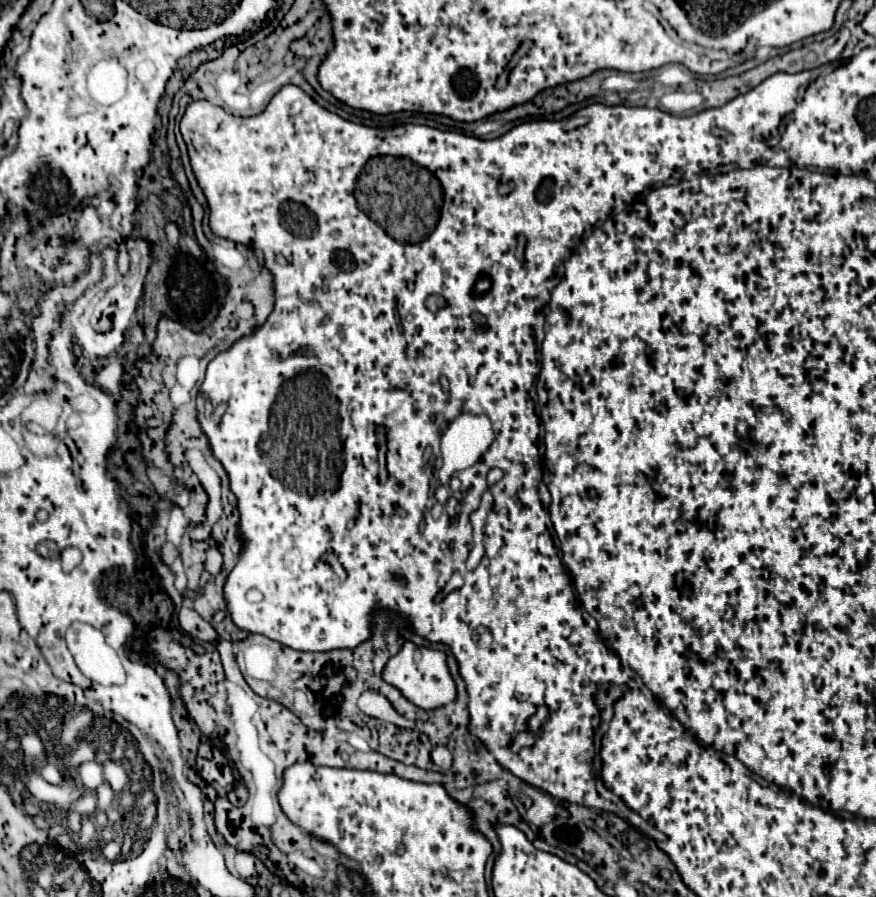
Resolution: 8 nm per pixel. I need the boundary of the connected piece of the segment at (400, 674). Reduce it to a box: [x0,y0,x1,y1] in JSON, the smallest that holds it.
[383,641,457,709]

